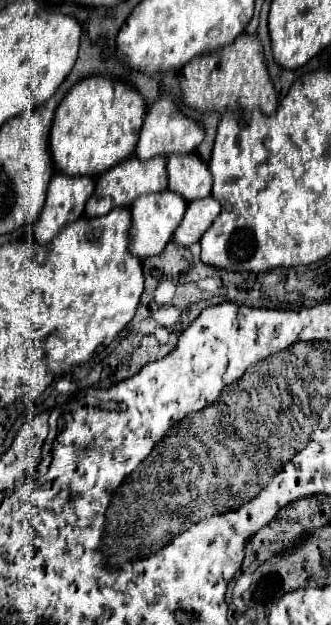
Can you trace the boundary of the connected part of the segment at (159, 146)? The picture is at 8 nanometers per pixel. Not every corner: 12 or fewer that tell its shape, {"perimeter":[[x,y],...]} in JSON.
{"perimeter":[[163,93],[149,105],[135,155],[195,153],[205,127]]}

